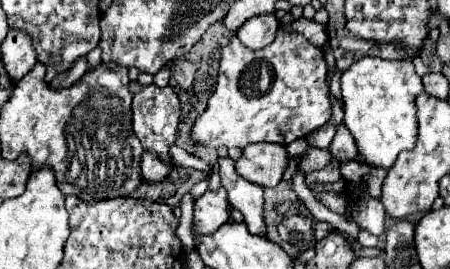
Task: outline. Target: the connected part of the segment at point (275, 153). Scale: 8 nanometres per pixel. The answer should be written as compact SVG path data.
M254 143L242 149L242 157L236 161L240 177L260 187L276 187L286 169L286 147L274 143Z

